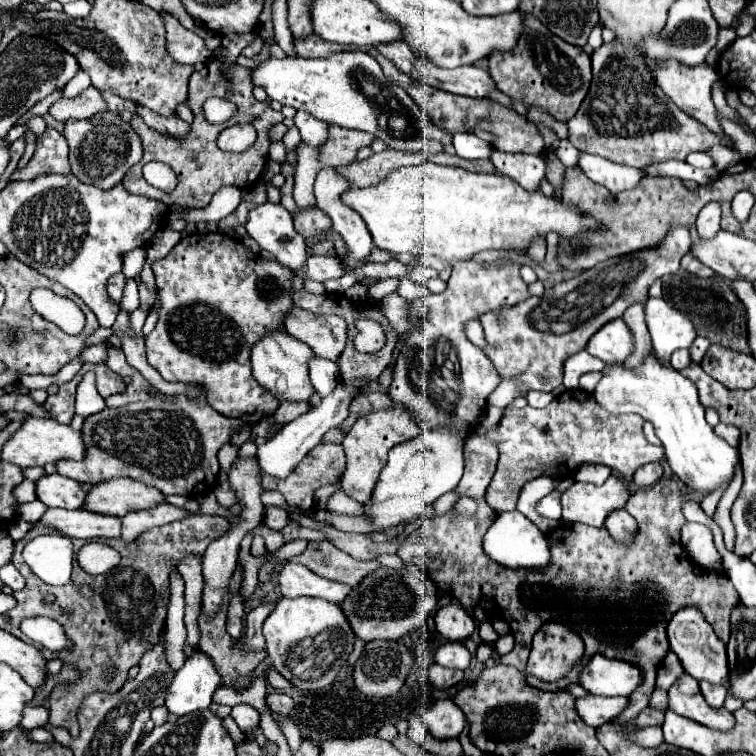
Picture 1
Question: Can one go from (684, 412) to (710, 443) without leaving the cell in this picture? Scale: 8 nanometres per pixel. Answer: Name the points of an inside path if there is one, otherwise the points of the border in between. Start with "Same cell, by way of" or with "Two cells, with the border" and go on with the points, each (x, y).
Same cell, by way of (690, 431)

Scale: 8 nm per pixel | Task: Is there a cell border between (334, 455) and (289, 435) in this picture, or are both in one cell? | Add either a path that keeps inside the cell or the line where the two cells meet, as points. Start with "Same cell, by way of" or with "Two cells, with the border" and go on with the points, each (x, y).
Two cells, with the border (296, 469), (296, 466), (304, 459), (304, 456), (307, 456), (308, 452), (312, 451), (312, 448), (315, 448), (321, 441), (323, 441)

